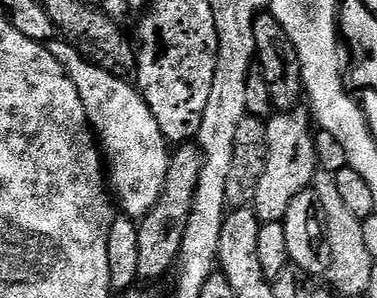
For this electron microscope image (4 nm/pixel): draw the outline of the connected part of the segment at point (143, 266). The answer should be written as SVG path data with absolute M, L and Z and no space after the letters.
M180 145L175 148L164 193L155 209L138 223L140 229L138 259L141 280L160 279L172 266L172 270L177 266L186 231L190 225L190 217L200 185L200 174L204 169L204 160L203 150L199 146Z

